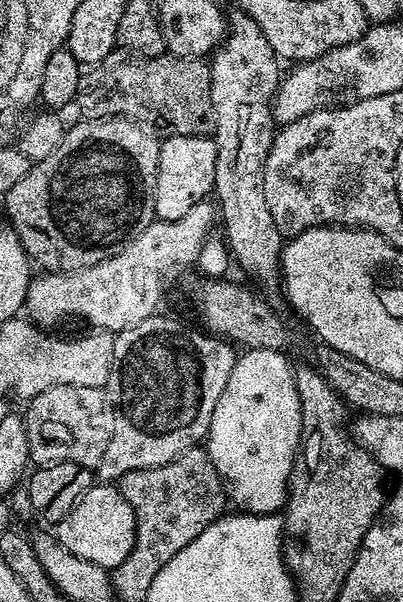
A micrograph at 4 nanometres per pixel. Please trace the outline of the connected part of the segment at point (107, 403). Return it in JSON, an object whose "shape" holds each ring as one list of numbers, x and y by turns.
{"shape":[[58,385,46,389,46,393,38,393,27,404,28,412,22,418,26,425,26,441,28,442,28,458,33,464,77,463,89,469,99,468,102,457,106,453,106,445,114,429,114,409,112,400,99,387,79,387,78,385]]}

